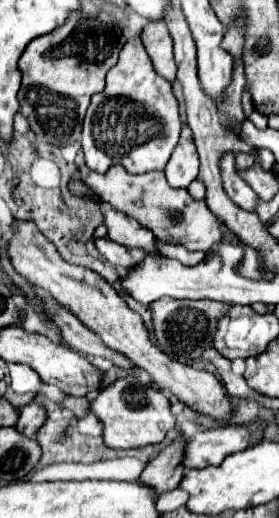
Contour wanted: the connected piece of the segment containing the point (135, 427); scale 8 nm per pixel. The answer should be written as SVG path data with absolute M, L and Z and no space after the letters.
M134 376L116 380L98 392L90 408L104 424L104 444L110 448L142 448L146 444L160 444L168 430L174 428L174 414L164 392L134 382Z

